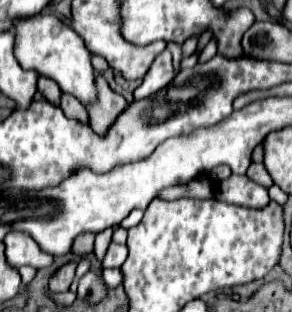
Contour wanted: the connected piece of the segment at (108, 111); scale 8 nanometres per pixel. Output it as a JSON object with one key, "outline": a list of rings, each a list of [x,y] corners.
{"outline":[[[98,76],[96,80],[98,80],[96,84],[98,84],[98,90],[100,90],[100,98],[98,98],[96,106],[88,108],[90,128],[94,132],[106,136],[110,126],[116,122],[116,118],[128,108],[128,100],[124,96],[116,94],[102,76]]]}

